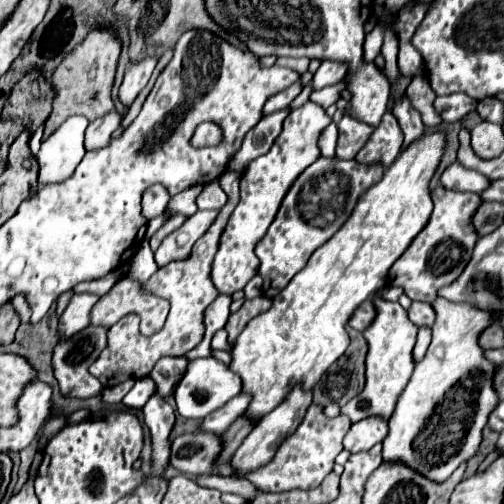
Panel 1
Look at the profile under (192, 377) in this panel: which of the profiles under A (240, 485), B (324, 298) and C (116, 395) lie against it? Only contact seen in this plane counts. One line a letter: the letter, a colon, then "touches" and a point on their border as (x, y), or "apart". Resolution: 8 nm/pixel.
A: apart
B: touches (238, 375)
C: apart

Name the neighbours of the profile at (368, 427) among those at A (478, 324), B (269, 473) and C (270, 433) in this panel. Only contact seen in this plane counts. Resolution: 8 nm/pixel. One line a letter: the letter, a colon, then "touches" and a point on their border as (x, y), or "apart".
A: touches (387, 433)
B: touches (344, 436)
C: apart

